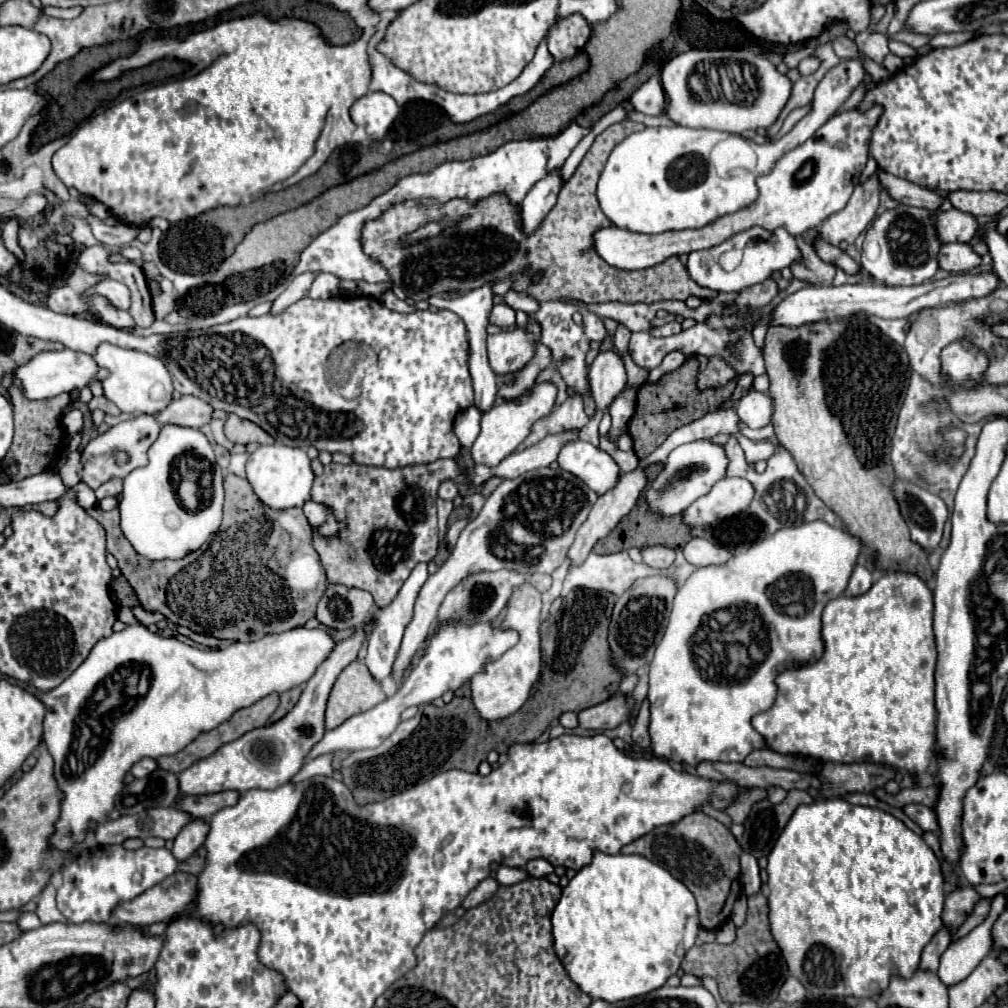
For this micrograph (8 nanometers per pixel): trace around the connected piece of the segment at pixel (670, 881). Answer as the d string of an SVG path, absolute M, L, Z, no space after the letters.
M593 852L593 862L583 866L575 878L565 886L563 894L561 894L561 900L559 904L555 906L553 910L553 916L551 916L551 922L553 922L553 938L555 938L555 952L559 956L559 960L563 962L563 966L567 968L571 980L585 992L589 994L591 998L601 998L601 1000L607 1000L607 1002L619 1002L619 1000L627 1000L627 998L635 998L635 996L643 996L655 988L661 988L665 984L665 980L669 976L673 976L679 966L681 966L681 960L683 956L691 950L691 946L695 944L697 940L697 934L699 934L699 910L697 910L697 902L695 902L695 896L689 892L689 888L679 882L669 870L665 870L663 866L647 860L645 856L639 856L639 854L603 854L603 852Z

